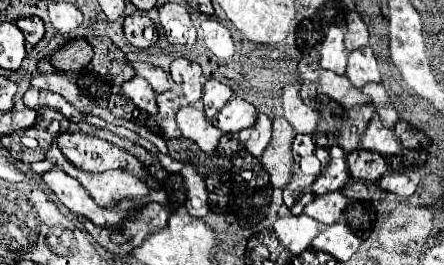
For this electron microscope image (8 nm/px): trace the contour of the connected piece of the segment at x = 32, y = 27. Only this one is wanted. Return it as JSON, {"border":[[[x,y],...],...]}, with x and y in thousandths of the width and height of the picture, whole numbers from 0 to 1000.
{"border":[[[61,60],[61,68],[43,68],[38,75],[38,98],[43,113],[52,121],[56,136],[56,189],[70,196],[70,181],[97,143],[101,128],[101,98],[97,98],[97,75],[83,68],[83,60]]]}

